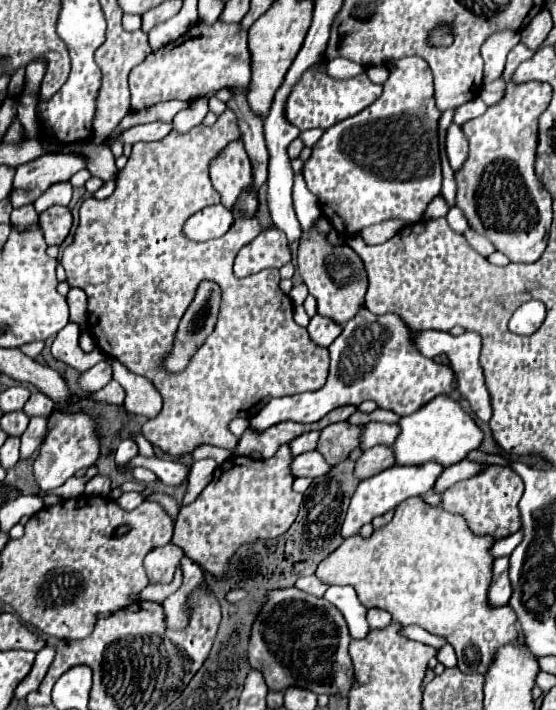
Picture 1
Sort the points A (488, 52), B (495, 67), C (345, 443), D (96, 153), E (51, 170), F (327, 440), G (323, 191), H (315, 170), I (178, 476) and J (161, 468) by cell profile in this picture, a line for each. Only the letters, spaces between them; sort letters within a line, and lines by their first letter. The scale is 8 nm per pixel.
A B
C F
D
E
G H
I J

